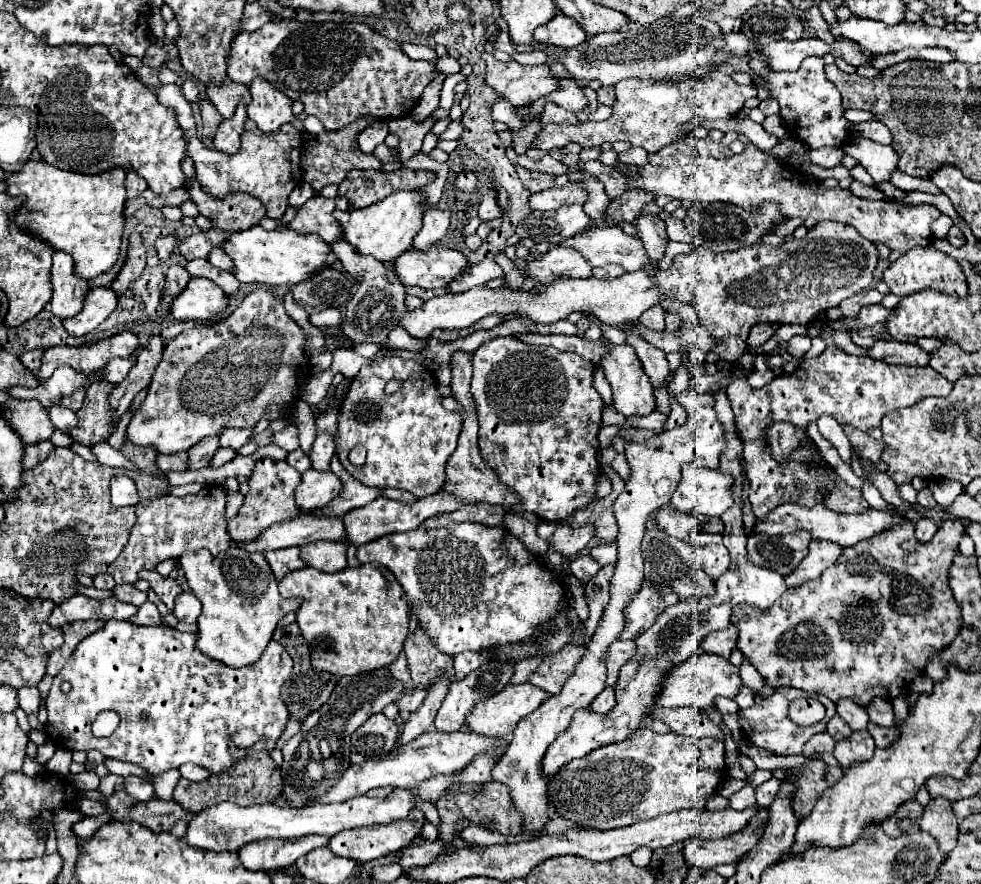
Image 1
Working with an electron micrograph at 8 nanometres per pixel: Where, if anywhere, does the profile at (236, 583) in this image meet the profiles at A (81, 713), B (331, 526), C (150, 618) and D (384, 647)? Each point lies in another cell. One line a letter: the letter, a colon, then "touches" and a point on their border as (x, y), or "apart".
A: touches (222, 662)
B: touches (250, 550)
C: apart
D: touches (289, 597)

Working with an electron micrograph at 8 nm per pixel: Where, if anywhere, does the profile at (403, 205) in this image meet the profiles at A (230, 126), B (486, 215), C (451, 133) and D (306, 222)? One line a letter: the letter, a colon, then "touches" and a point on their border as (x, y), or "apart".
A: apart
B: apart
C: apart
D: touches (338, 222)

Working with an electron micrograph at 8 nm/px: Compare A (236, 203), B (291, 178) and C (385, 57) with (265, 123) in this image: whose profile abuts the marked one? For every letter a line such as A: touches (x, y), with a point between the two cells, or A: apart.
A: apart
B: touches (275, 129)
C: touches (272, 85)

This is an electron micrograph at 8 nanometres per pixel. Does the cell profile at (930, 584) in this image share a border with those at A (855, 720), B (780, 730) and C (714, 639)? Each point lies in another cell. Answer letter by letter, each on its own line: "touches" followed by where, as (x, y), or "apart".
A: touches (853, 700)
B: touches (827, 697)
C: touches (738, 632)

